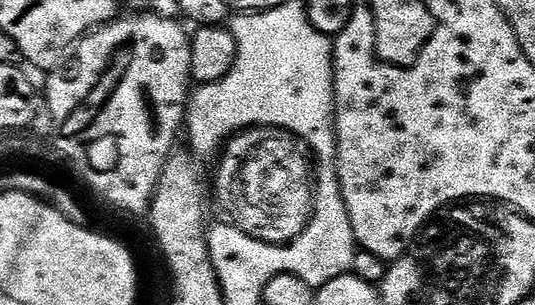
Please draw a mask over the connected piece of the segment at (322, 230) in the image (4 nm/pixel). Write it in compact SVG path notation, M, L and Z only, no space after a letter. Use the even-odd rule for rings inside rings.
M323 151L321 157L327 162L321 166L321 187L319 192L319 206L313 221L309 223L309 231L301 236L301 239L292 246L262 244L261 251L261 273L294 273L296 275L310 274L310 269L322 275L342 275L352 268L357 242L355 232L351 226L351 219L347 204L343 198L342 187L339 185L339 170L332 162L335 160L335 151Z

